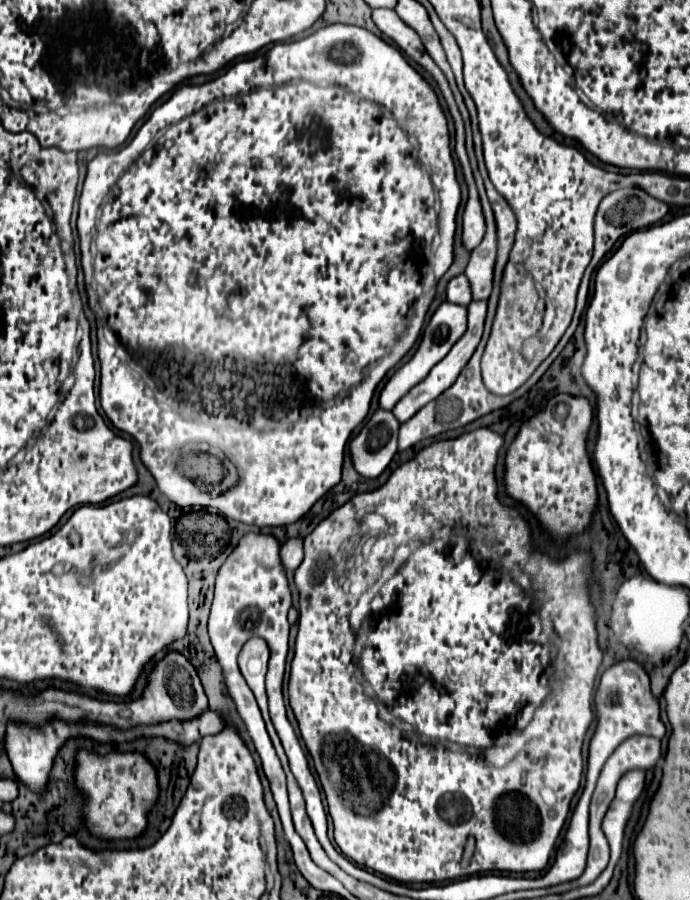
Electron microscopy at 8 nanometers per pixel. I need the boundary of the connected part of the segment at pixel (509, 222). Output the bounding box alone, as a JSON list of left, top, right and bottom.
[482,170,516,280]

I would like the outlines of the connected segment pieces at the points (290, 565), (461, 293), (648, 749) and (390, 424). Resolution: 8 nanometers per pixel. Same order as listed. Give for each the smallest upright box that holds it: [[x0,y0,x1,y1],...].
[[280,538,304,572],[446,274,472,306],[590,736,662,830],[350,410,398,478]]

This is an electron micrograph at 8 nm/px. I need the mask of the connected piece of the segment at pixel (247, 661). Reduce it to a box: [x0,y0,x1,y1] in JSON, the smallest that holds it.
[238,638,270,684]

